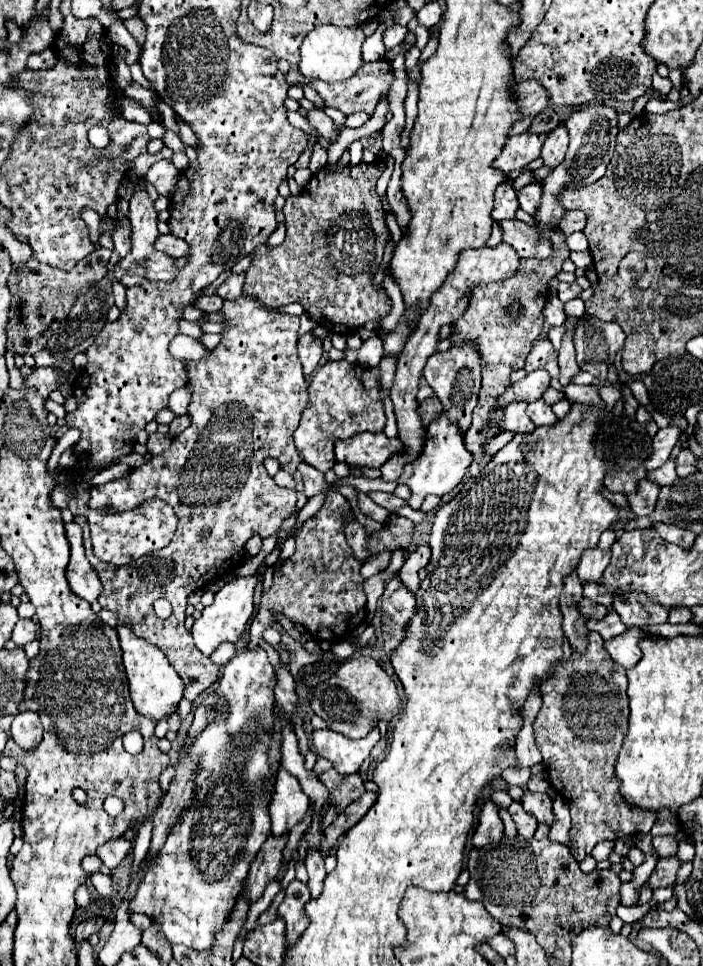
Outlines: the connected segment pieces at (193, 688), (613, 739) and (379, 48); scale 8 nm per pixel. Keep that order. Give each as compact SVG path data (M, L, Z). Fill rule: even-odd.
M236 298L226 300L222 310L224 322L228 330L220 332L222 340L220 344L208 352L206 360L186 360L186 372L188 372L188 388L192 392L192 402L188 406L190 426L172 438L172 444L168 450L164 450L158 456L152 456L142 466L130 470L124 478L112 480L108 484L96 486L90 490L88 508L94 508L100 512L124 512L132 510L148 499L158 497L170 506L174 506L174 512L178 516L178 526L174 532L172 542L166 546L166 556L160 556L166 562L140 562L138 566L110 566L100 562L92 552L90 542L90 530L88 520L84 516L74 518L84 528L84 546L86 556L92 564L92 568L98 572L100 582L104 586L102 594L98 596L98 604L106 610L112 610L118 616L118 626L128 626L138 638L144 638L146 642L154 644L164 652L170 666L178 672L178 676L184 680L184 698L194 700L200 692L210 688L218 680L218 666L200 654L196 650L196 644L192 642L192 634L184 626L184 610L186 610L186 598L188 594L204 588L214 578L222 576L226 570L238 566L244 560L244 544L252 536L272 536L280 530L282 522L294 512L296 506L296 490L278 488L270 474L264 468L266 458L280 460L284 452L296 452L294 446L294 430L298 428L300 414L308 402L308 386L302 374L302 366L296 354L296 342L298 342L298 326L300 318L288 316L288 314L274 314L268 312L260 302L254 298ZM166 598L174 612L172 618L160 620L154 614L154 600Z
M590 632L588 636L588 648L582 652L582 656L576 656L576 650L572 656L562 664L558 662L552 668L552 674L542 682L542 708L536 716L534 722L534 734L536 734L536 744L542 752L542 764L546 768L550 786L554 788L556 794L560 794L572 814L572 828L570 828L570 840L568 848L576 862L582 862L586 856L590 856L592 848L602 842L602 840L622 840L614 836L636 836L636 834L648 834L656 814L648 810L640 810L636 806L630 806L622 796L620 796L620 782L614 774L614 764L618 758L618 750L626 738L628 732L628 678L626 670L612 662L604 650L604 640L600 638L598 632ZM584 674L596 674L596 684L584 684Z
M380 23L377 30L364 41L362 57L365 63L377 61L384 56L386 49L383 44L383 34L386 28L384 23Z

